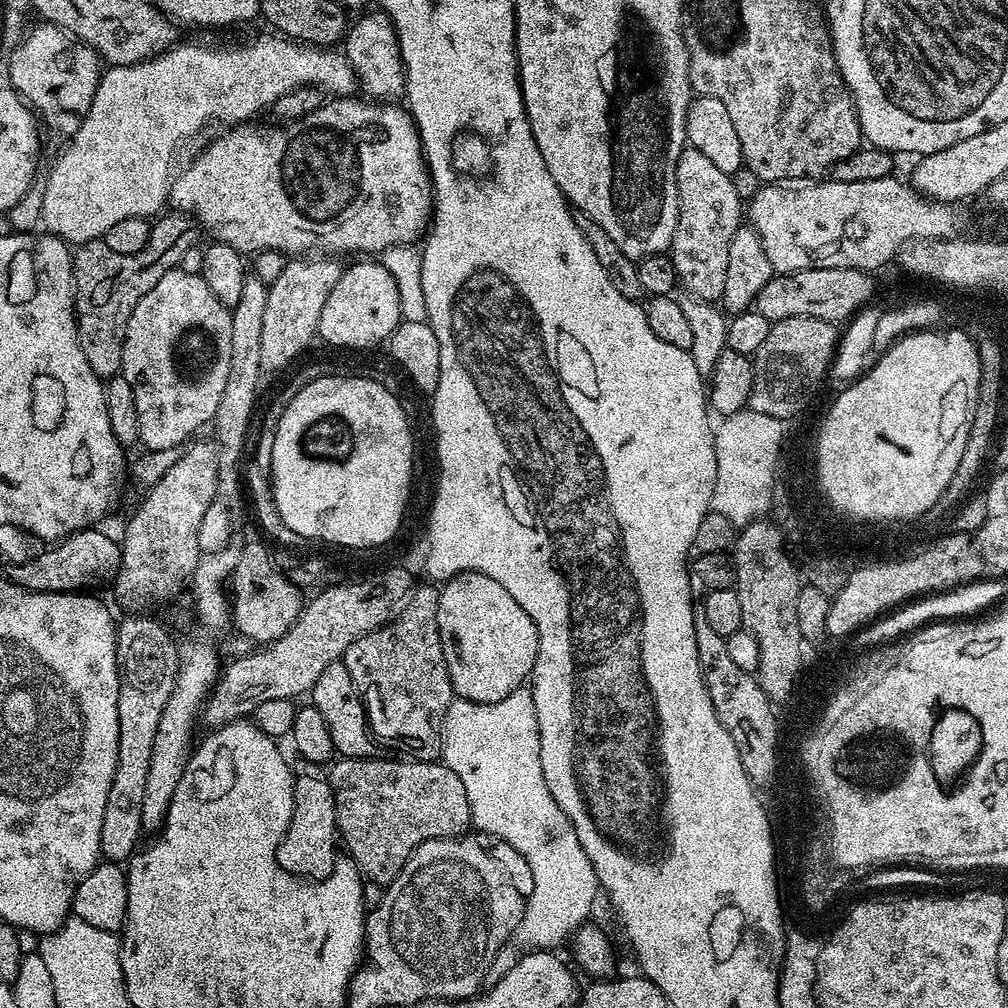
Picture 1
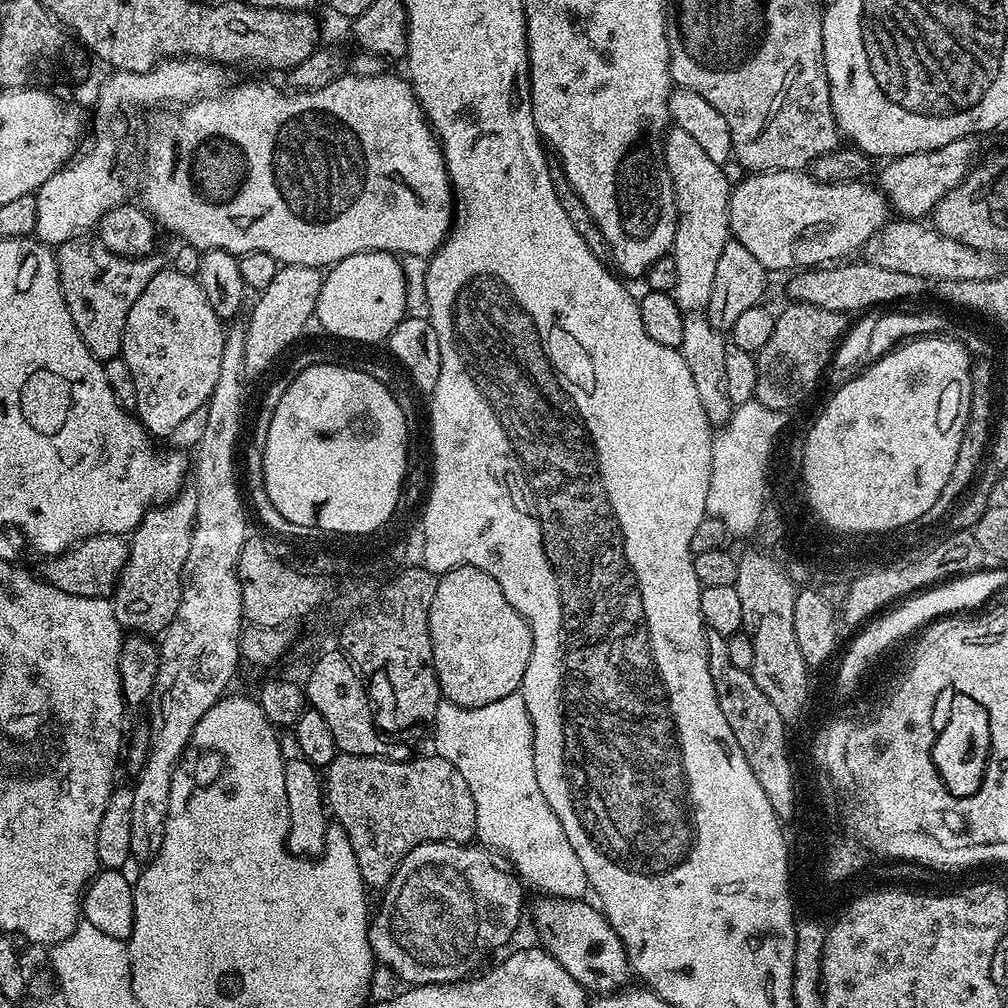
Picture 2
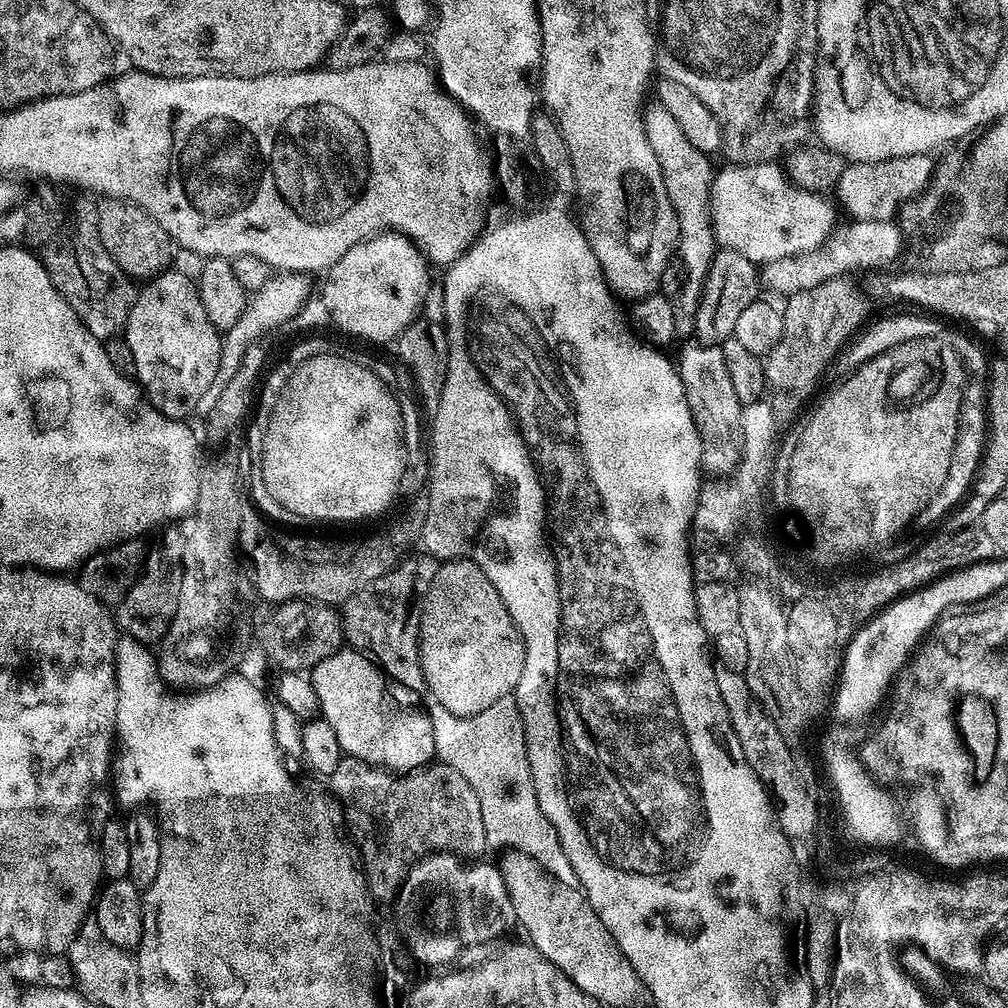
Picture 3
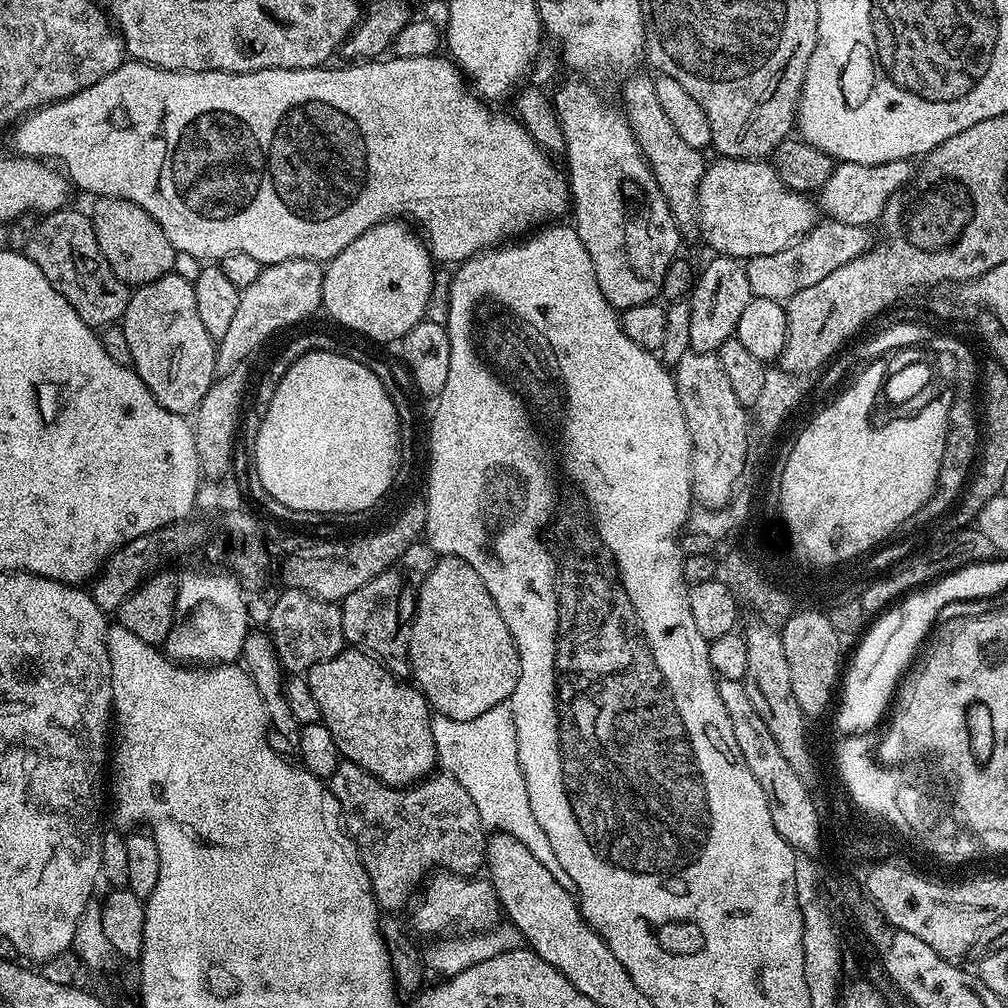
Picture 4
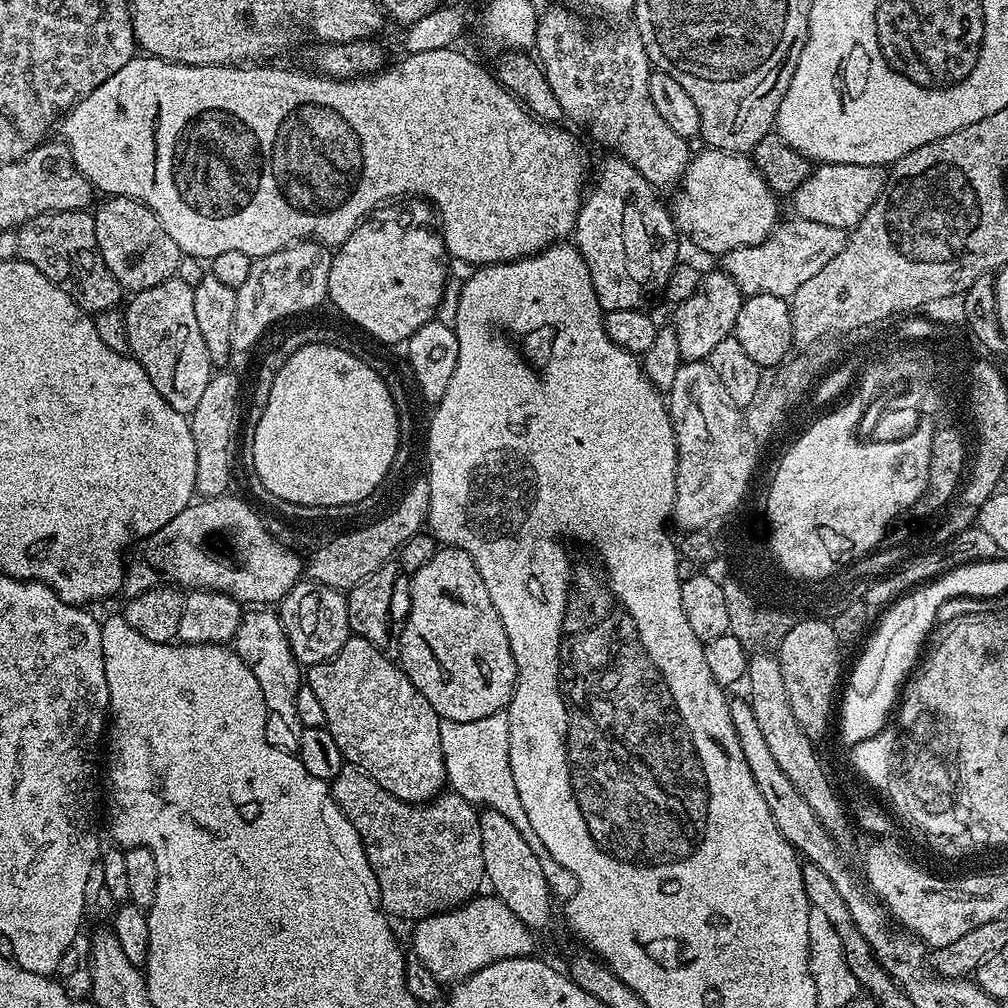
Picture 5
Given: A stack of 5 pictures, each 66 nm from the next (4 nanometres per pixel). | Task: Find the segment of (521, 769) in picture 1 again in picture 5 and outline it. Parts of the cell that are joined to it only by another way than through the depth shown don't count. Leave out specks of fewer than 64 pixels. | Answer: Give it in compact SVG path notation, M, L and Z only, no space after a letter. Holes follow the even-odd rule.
M495 712L490 714L490 718L478 718L478 722L441 720L440 741L442 742L442 758L448 775L447 787L469 800L473 806L493 808L498 814L504 814L506 818L510 818L510 822L518 826L522 838L526 838L530 850L534 850L534 854L540 852L539 856L544 856L546 846L542 846L542 838L534 834L530 826L530 818L526 818L526 810L522 810L522 798L518 798L518 786L514 786L514 774L510 774L510 728L507 715L504 712Z

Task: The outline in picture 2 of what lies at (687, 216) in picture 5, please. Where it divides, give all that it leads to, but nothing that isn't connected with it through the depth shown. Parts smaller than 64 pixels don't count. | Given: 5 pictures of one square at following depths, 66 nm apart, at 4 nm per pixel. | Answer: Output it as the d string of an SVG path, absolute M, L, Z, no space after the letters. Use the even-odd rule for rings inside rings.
M803 171L795 172L758 172L755 174L745 175L744 179L739 181L731 189L728 198L728 231L735 240L742 246L746 246L746 250L750 250L750 254L754 254L754 258L758 258L758 262L762 262L762 266L769 273L775 274L783 268L792 268L791 270L807 270L817 266L827 265L829 262L839 261L841 258L848 258L851 252L856 252L860 247L867 245L869 241L875 237L876 233L889 223L890 205L881 189L873 186L871 188L868 182L853 182L851 184L823 184L818 182L810 174L805 174Z

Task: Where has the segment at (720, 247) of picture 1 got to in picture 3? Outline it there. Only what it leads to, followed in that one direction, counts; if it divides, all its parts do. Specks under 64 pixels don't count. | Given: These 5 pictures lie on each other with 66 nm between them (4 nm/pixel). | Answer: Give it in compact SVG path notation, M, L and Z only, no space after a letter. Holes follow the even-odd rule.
M653 103L644 116L644 129L650 146L654 146L654 154L658 157L658 166L662 166L662 178L666 182L666 194L670 194L670 206L674 206L674 214L680 227L678 259L684 268L684 285L674 298L676 305L676 323L691 325L696 319L696 311L700 305L700 297L704 295L704 280L716 256L718 245L712 221L712 187L714 167L709 153L698 150L682 134L682 126L659 104Z

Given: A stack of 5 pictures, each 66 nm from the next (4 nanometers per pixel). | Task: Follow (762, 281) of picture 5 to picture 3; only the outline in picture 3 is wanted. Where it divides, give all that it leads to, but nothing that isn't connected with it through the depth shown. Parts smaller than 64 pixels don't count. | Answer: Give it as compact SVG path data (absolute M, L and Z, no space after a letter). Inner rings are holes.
M853 219L846 228L841 227L835 231L819 248L810 250L806 254L798 254L790 258L778 258L778 262L763 265L762 280L776 292L781 292L781 297L787 298L798 294L802 290L816 288L827 280L839 280L846 277L847 272L856 272L859 268L872 268L868 270L884 270L887 264L892 264L900 256L904 248L904 236L900 228L892 220L855 220Z

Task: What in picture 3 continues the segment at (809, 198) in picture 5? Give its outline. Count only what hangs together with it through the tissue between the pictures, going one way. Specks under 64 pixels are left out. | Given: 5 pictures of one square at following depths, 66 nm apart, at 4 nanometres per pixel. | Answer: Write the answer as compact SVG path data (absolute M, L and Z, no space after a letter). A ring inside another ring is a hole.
M923 152L922 154L890 158L882 162L849 163L845 167L838 185L838 193L840 192L845 206L848 207L849 217L855 220L892 220L896 211L897 215L905 205L915 200L927 188L934 173L934 162L932 166L932 159L933 157L929 153Z

